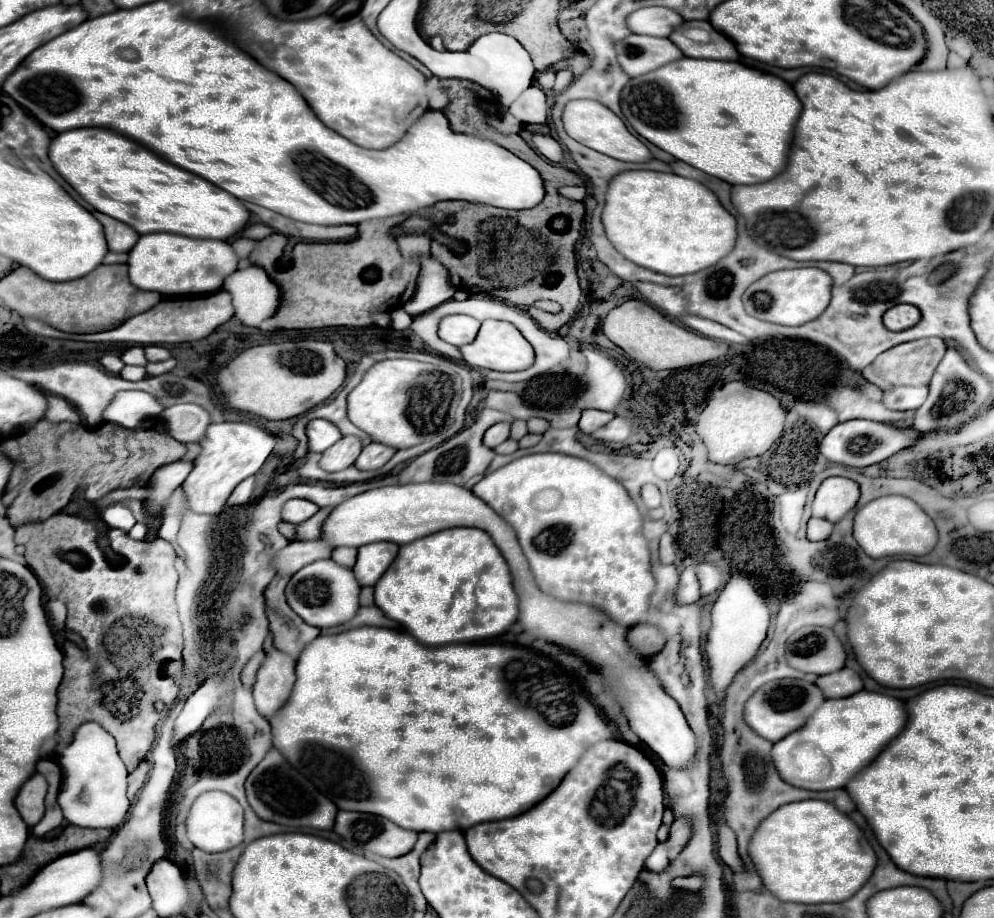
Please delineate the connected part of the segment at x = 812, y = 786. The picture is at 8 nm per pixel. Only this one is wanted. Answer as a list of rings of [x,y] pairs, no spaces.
[[[862,689],[844,699],[826,699],[804,727],[786,735],[772,747],[774,765],[780,777],[794,787],[810,791],[842,789],[900,735],[906,721],[906,705],[884,693]]]

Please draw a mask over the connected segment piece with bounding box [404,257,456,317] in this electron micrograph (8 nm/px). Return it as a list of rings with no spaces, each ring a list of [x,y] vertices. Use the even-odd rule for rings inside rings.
[[[426,257],[422,261],[418,285],[414,297],[404,305],[404,311],[412,317],[422,315],[434,307],[438,307],[444,301],[450,301],[454,297],[454,287],[450,285],[450,275],[446,267],[442,267],[432,257]]]

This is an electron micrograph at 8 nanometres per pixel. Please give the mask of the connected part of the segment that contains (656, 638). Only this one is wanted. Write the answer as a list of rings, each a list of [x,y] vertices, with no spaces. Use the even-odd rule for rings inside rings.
[[[636,625],[628,631],[626,641],[642,657],[652,657],[664,649],[664,633],[654,625]]]

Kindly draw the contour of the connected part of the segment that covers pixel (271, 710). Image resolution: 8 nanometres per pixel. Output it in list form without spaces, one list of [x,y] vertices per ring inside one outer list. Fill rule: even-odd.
[[[278,649],[266,653],[266,659],[258,669],[258,679],[254,685],[256,709],[264,719],[272,719],[276,711],[286,705],[296,681],[294,665],[296,661],[280,653]]]

